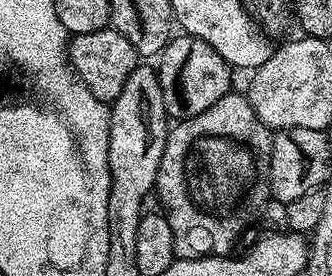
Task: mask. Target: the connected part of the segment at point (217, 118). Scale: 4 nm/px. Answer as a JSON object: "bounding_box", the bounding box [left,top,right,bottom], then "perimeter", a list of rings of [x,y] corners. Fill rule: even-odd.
{"bounding_box":[154,91,274,259],"perimeter":[[[229,91],[222,99],[218,99],[218,103],[214,103],[214,107],[206,107],[206,111],[202,111],[202,115],[194,115],[193,117],[187,117],[184,121],[176,121],[168,130],[166,151],[162,151],[162,163],[158,167],[154,193],[155,196],[160,196],[161,206],[159,205],[159,208],[170,223],[170,231],[174,231],[174,247],[176,248],[177,258],[187,259],[189,257],[231,254],[235,250],[232,248],[235,247],[236,240],[240,237],[240,232],[251,223],[252,217],[254,221],[254,218],[264,208],[266,202],[270,200],[268,171],[274,148],[274,133],[266,123],[262,123],[262,119],[258,119],[258,115],[254,115],[254,107],[248,102],[247,96],[243,92],[236,92]]]}

